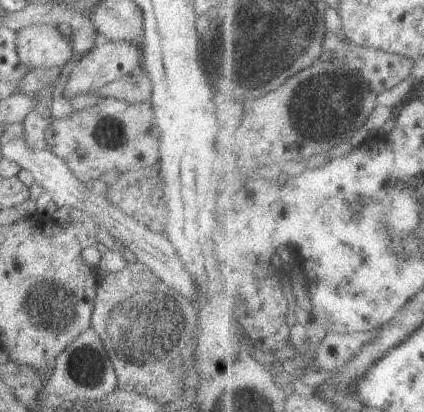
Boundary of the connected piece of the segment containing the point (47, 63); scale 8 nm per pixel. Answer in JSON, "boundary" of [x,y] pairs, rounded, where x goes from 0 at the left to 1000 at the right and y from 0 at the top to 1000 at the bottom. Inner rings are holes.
{"boundary":[[[85,58],[38,80],[45,153],[66,172],[137,163],[146,175],[151,160],[179,136],[170,95],[151,92],[134,61]]]}

